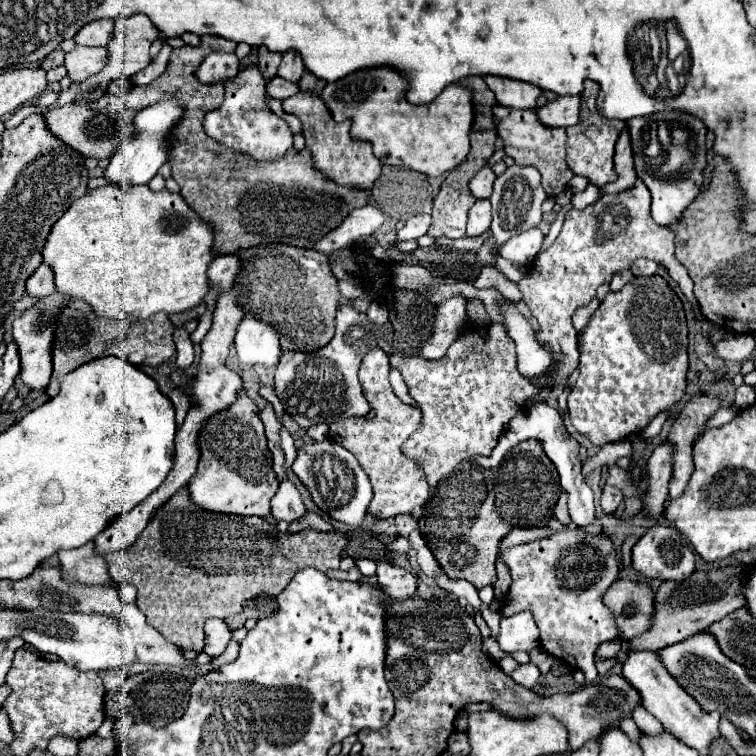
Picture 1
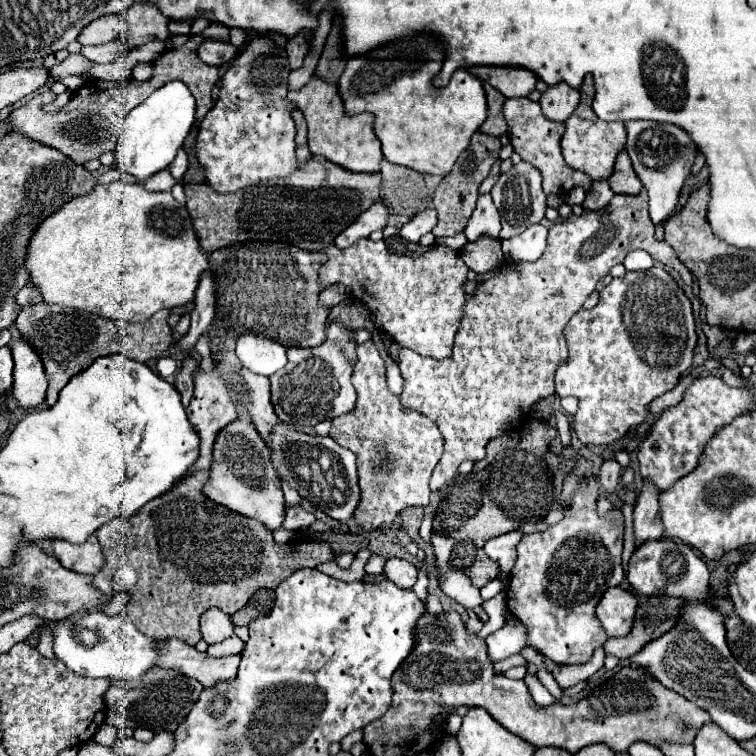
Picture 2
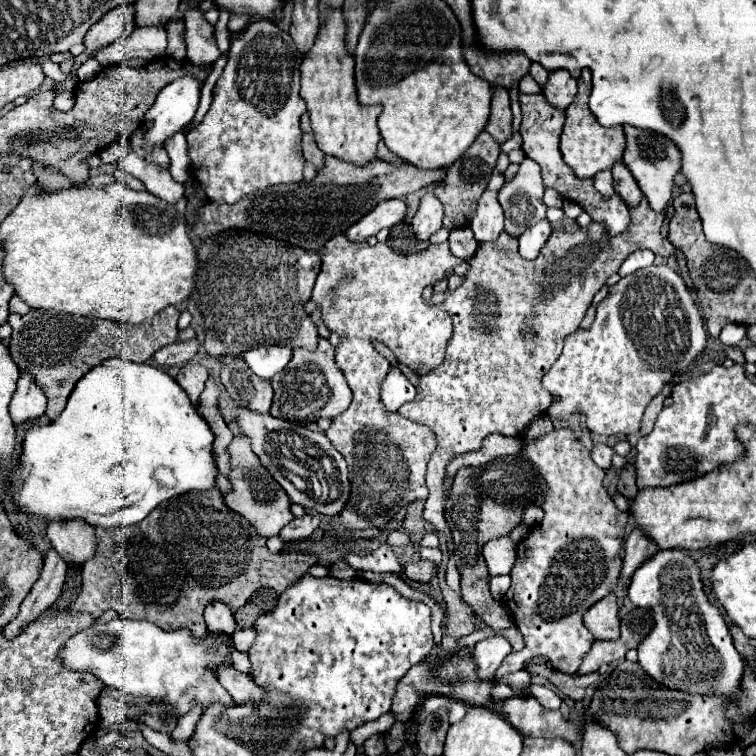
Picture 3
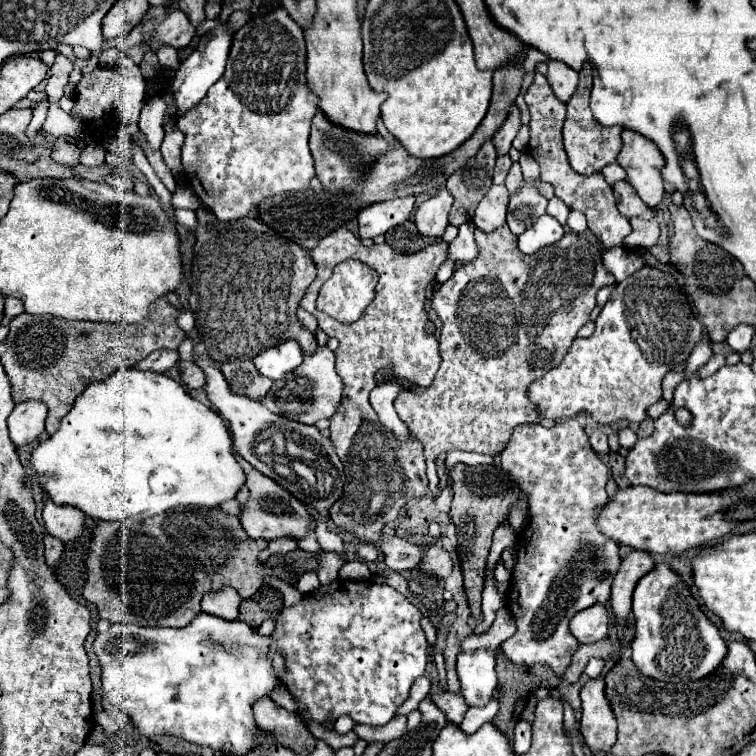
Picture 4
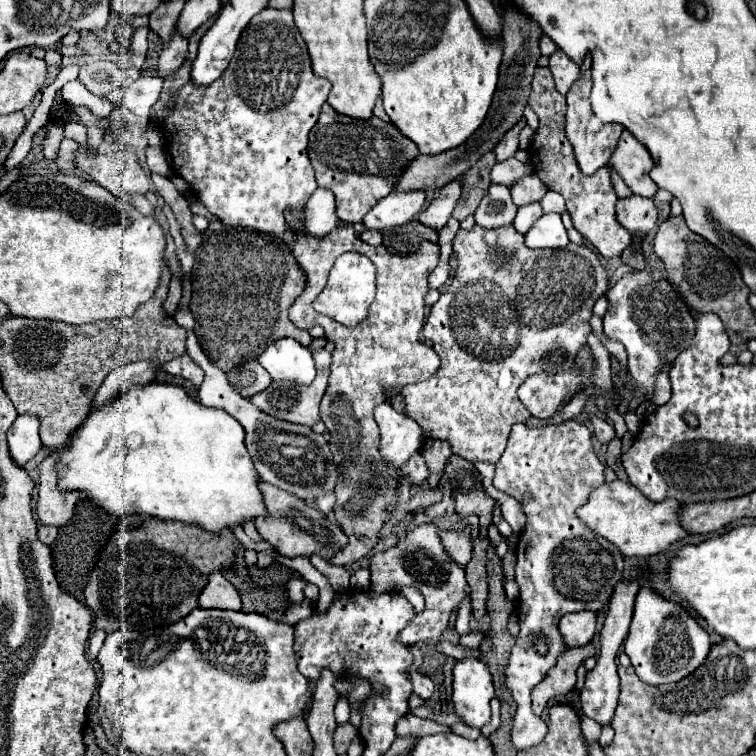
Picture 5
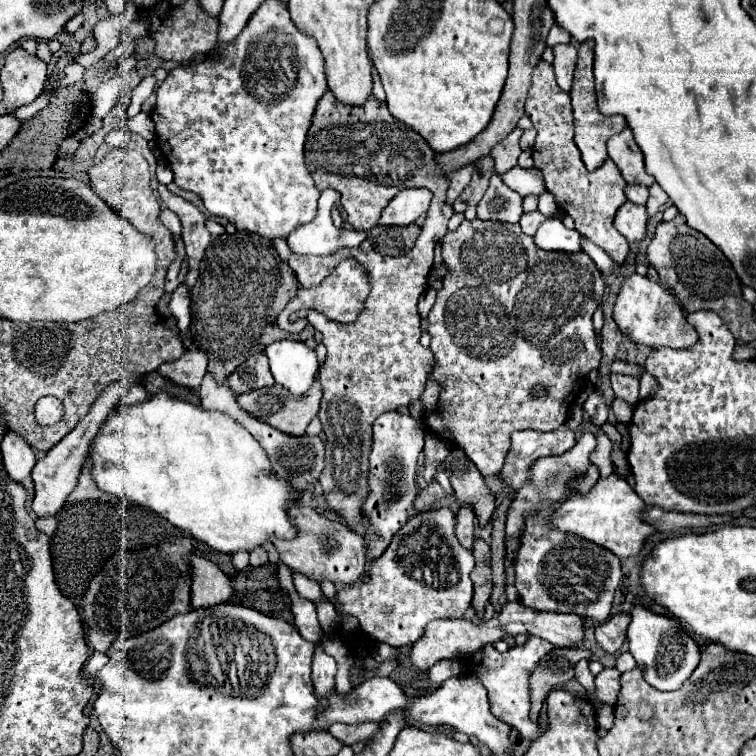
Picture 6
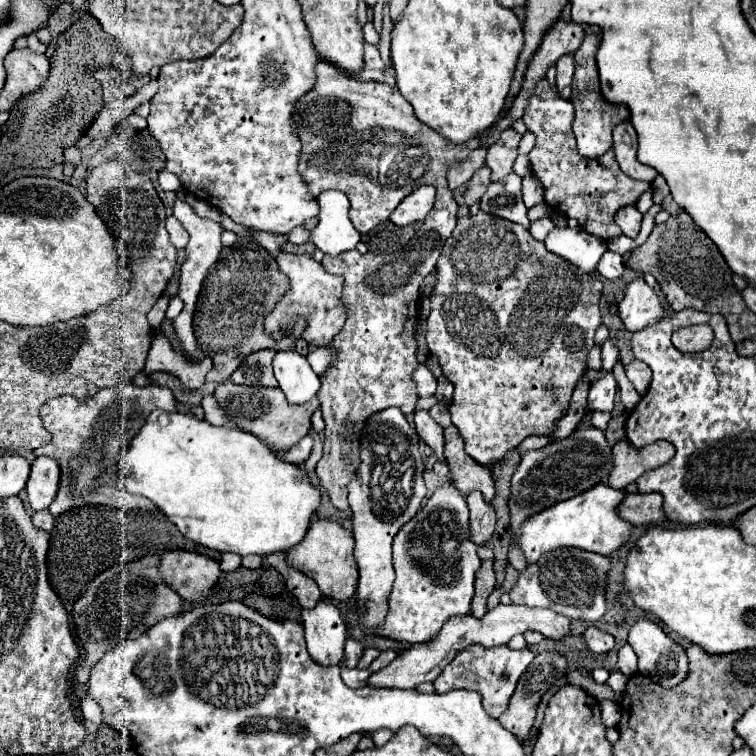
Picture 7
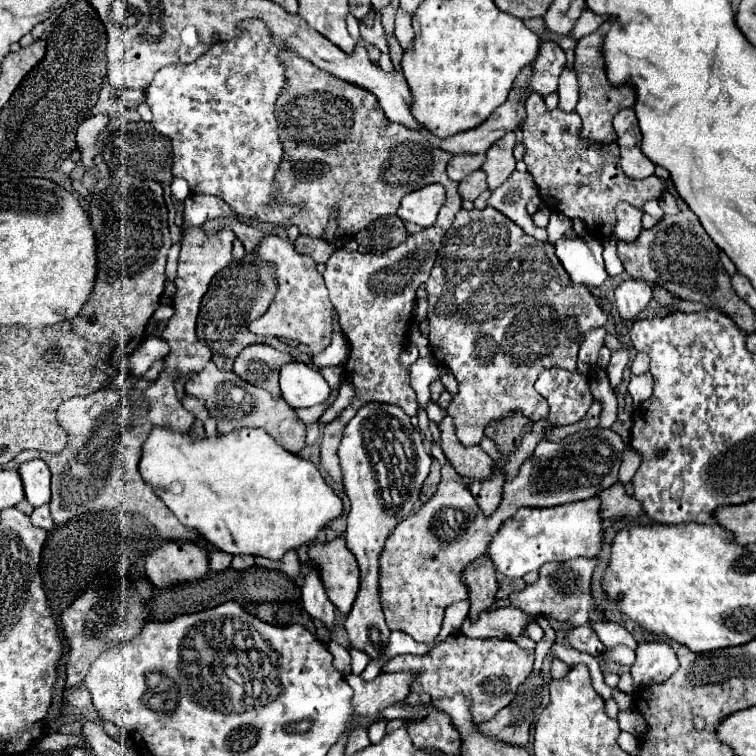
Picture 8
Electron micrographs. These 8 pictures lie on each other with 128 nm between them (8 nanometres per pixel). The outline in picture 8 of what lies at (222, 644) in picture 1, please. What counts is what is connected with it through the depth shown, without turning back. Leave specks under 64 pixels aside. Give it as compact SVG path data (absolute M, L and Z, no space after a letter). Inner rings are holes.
M166 542L146 556L146 574L156 588L200 580L208 570L208 552L190 542Z

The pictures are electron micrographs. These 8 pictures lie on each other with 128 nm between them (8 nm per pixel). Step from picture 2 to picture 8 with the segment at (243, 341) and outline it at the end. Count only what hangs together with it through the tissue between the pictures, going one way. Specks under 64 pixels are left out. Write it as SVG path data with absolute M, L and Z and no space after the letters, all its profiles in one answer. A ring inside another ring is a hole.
M290 362L280 368L280 390L292 408L322 404L330 394L320 370L302 362Z

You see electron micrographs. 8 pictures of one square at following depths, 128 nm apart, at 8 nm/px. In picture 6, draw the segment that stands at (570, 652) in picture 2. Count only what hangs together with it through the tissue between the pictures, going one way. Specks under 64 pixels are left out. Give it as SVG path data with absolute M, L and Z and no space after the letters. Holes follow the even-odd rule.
M566 424L552 432L516 430L512 434L512 446L506 462L500 470L500 478L514 490L528 480L530 466L544 456L560 456L576 444L576 434ZM594 464L588 466L588 472L578 480L572 480L568 486L568 494L550 506L540 508L538 512L524 514L524 534L520 536L520 550L514 558L516 568L516 590L520 594L520 602L538 612L576 612L582 618L594 620L608 620L614 590L622 580L620 558L614 556L610 550L584 540L576 534L560 532L552 526L552 516L560 504L570 500L574 494L584 496L596 482L600 474ZM528 636L528 642L522 646L510 646L506 652L496 652L492 646L486 646L482 650L482 684L488 690L488 698L490 698L490 710L492 714L502 720L504 724L516 728L520 732L520 736L528 738L528 740L536 740L542 732L538 722L532 722L528 718L530 712L530 676L534 672L534 668L538 666L538 662L552 650L554 646L548 644L548 640L542 640L538 636Z

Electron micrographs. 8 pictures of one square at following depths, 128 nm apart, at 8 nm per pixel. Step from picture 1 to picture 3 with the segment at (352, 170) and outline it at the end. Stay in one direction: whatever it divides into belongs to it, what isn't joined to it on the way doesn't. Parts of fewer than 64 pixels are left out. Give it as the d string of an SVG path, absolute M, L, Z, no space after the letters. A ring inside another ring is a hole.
M328 12L328 22L320 26L318 40L300 66L300 96L306 102L318 148L338 160L364 166L376 158L376 146L380 142L376 120L382 108L358 104L354 86L354 58L346 50L344 36L346 24L342 12Z

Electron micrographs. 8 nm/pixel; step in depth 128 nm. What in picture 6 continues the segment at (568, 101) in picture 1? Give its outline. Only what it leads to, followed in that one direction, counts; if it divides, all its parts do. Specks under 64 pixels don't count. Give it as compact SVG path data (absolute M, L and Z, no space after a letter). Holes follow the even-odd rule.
M574 44L554 46L552 68L554 68L554 74L556 74L556 82L558 82L560 90L564 90L564 92L570 92L574 68L576 68L576 56L578 56L578 48Z

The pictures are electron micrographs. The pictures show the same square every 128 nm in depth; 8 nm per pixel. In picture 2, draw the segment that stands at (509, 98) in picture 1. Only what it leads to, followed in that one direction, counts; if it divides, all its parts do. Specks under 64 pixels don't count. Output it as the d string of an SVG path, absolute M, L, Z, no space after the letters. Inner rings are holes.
M474 66L470 72L488 82L506 98L526 98L536 88L536 76L526 68L496 68L496 66Z

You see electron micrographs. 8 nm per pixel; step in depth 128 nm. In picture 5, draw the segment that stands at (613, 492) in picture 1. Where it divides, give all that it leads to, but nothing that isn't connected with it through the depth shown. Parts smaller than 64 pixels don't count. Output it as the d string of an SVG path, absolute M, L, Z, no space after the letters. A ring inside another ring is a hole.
M592 416L592 418L590 418L590 422L592 422L594 436L598 438L598 442L600 442L600 444L608 444L608 442L614 438L614 428L612 428L612 426L608 426L606 422L602 422L602 420L600 420L600 418L596 418L596 416Z

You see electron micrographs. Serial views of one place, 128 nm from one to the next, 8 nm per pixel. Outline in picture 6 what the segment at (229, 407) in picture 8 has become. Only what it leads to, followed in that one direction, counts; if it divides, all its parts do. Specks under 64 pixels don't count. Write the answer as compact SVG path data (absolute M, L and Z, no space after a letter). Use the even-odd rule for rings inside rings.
M199 350L193 352L184 352L182 358L174 360L174 362L168 362L168 364L162 364L158 368L158 372L170 380L174 380L176 384L180 386L186 386L186 388L200 388L202 384L202 378L207 372L208 358ZM316 380L312 384L312 388L308 390L308 394L304 394L304 396L292 396L284 386L274 384L274 386L268 386L268 388L260 388L260 390L240 394L238 404L246 412L250 412L252 416L256 416L260 420L266 420L266 424L272 424L274 428L280 428L282 432L290 432L292 436L300 436L300 434L304 434L304 430L310 424L310 420L318 414L320 398L322 398L322 386Z

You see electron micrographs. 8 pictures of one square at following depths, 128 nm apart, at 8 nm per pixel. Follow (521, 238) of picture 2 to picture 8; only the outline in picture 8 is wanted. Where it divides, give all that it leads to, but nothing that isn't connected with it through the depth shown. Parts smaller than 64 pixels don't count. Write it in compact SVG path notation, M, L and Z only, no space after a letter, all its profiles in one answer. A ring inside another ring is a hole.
M590 234L560 238L554 248L562 266L576 284L594 288L602 285L607 279L603 260L604 246L600 238L594 238Z

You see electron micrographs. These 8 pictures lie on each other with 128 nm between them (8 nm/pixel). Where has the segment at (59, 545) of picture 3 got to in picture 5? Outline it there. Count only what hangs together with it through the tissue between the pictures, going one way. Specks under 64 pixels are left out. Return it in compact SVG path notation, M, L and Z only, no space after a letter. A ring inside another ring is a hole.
M50 454L40 464L40 492L38 492L38 504L36 512L40 518L40 524L44 526L64 526L74 516L74 508L80 500L76 492L60 492L56 488L58 476L56 476L56 454Z

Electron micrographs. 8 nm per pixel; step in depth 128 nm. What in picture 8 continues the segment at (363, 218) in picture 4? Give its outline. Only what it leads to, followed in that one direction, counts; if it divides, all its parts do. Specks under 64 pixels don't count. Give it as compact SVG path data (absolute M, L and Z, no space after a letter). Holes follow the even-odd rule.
M430 184L416 192L406 194L396 216L404 222L430 226L436 220L442 204L444 204L444 188L440 184Z

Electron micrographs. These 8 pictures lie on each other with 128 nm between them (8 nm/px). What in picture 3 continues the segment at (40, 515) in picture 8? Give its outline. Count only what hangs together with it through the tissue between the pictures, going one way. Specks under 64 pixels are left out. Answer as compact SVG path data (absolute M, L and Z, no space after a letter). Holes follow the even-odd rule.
M48 550L44 554L44 568L40 580L34 584L32 592L26 596L26 600L20 606L20 614L16 620L12 620L4 628L4 638L12 640L16 638L22 630L26 630L42 612L46 612L56 598L60 596L62 584L64 584L64 574L66 574L66 562L58 556L56 550Z

